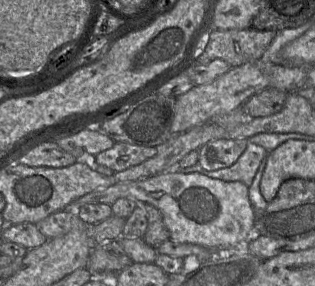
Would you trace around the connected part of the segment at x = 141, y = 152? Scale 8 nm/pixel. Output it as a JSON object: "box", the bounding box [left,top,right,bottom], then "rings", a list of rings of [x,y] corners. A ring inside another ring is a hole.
{"box":[91,142,156,172],"rings":[[[115,142],[113,147],[98,153],[91,159],[99,165],[112,169],[114,172],[120,172],[142,163],[155,156],[156,153],[156,147]]]}

